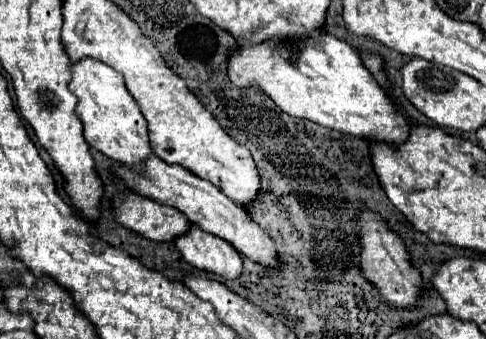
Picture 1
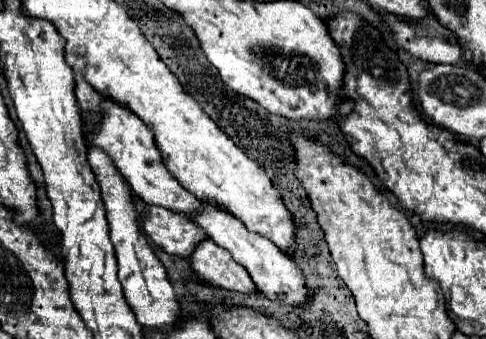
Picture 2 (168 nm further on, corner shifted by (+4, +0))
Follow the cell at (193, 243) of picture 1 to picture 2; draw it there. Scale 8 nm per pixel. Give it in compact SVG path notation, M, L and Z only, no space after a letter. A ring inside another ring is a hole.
M210 238L202 240L200 246L194 248L194 252L190 254L190 266L200 280L210 282L214 286L222 286L226 290L236 292L256 290L246 268L234 262L234 258Z

